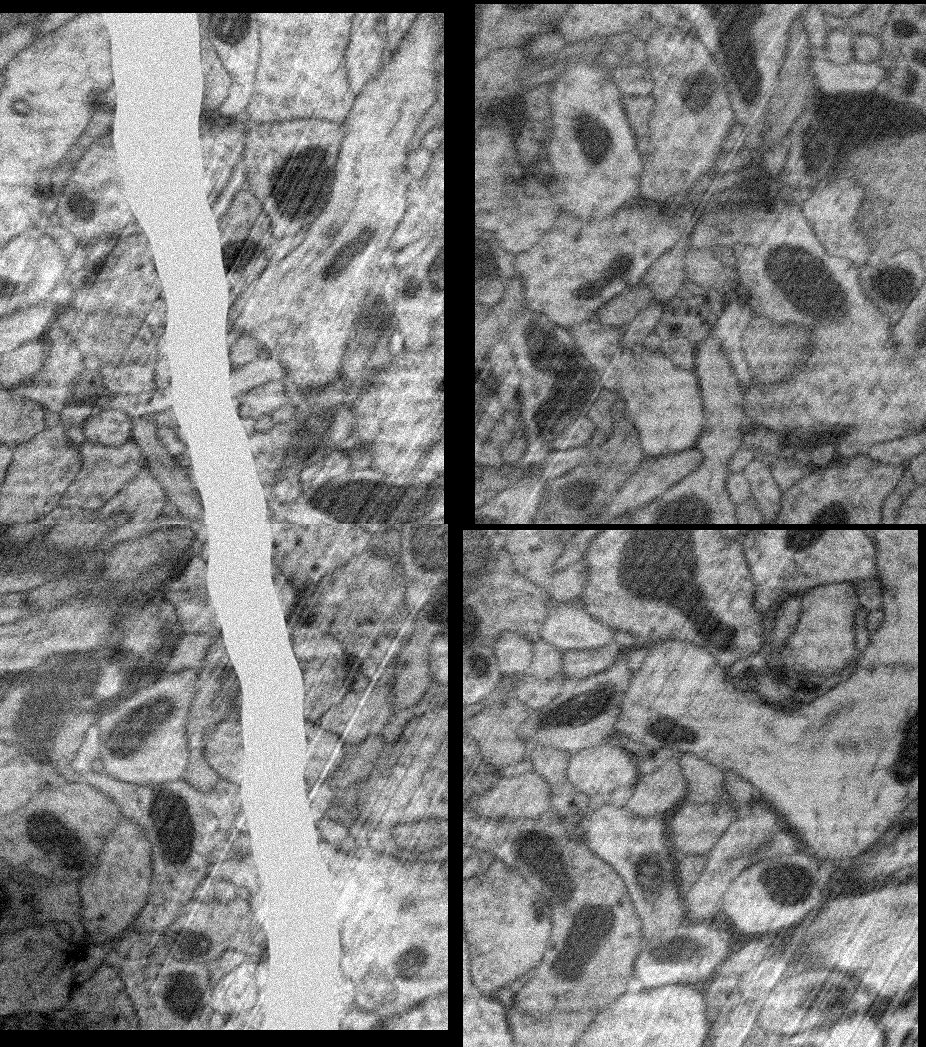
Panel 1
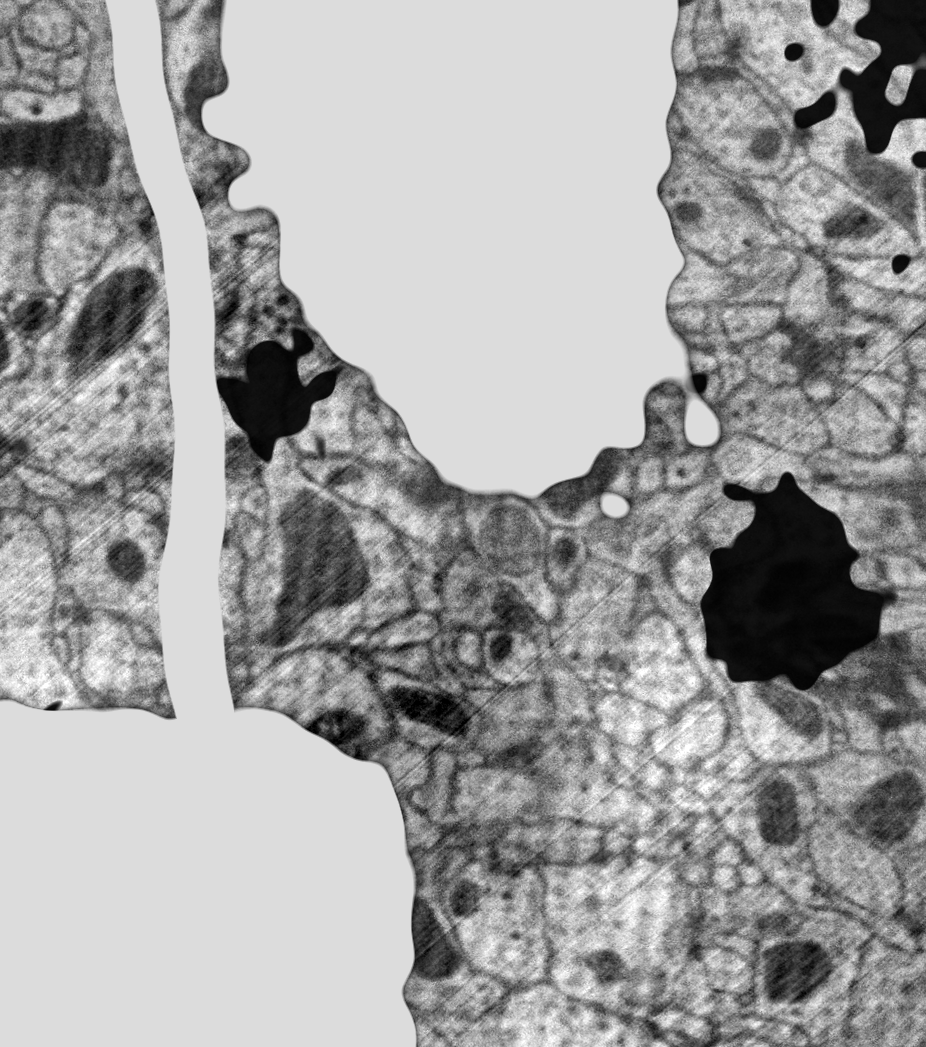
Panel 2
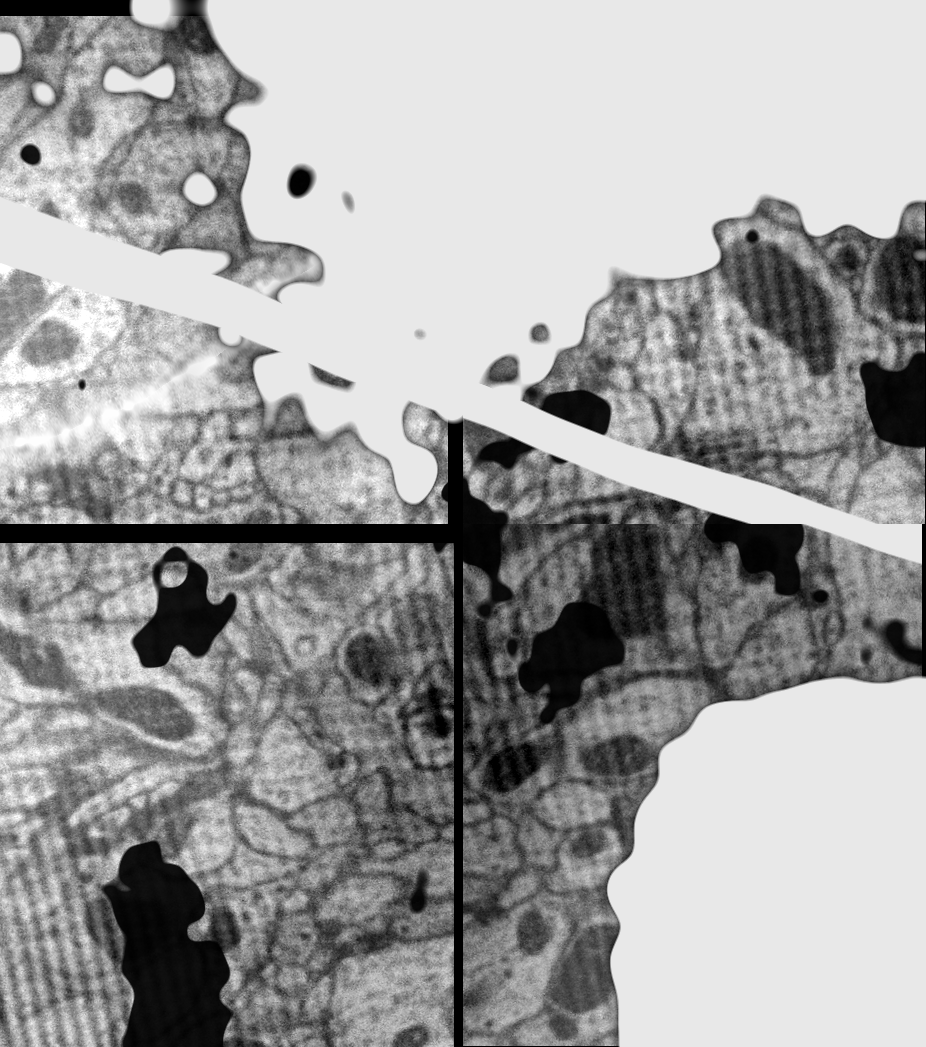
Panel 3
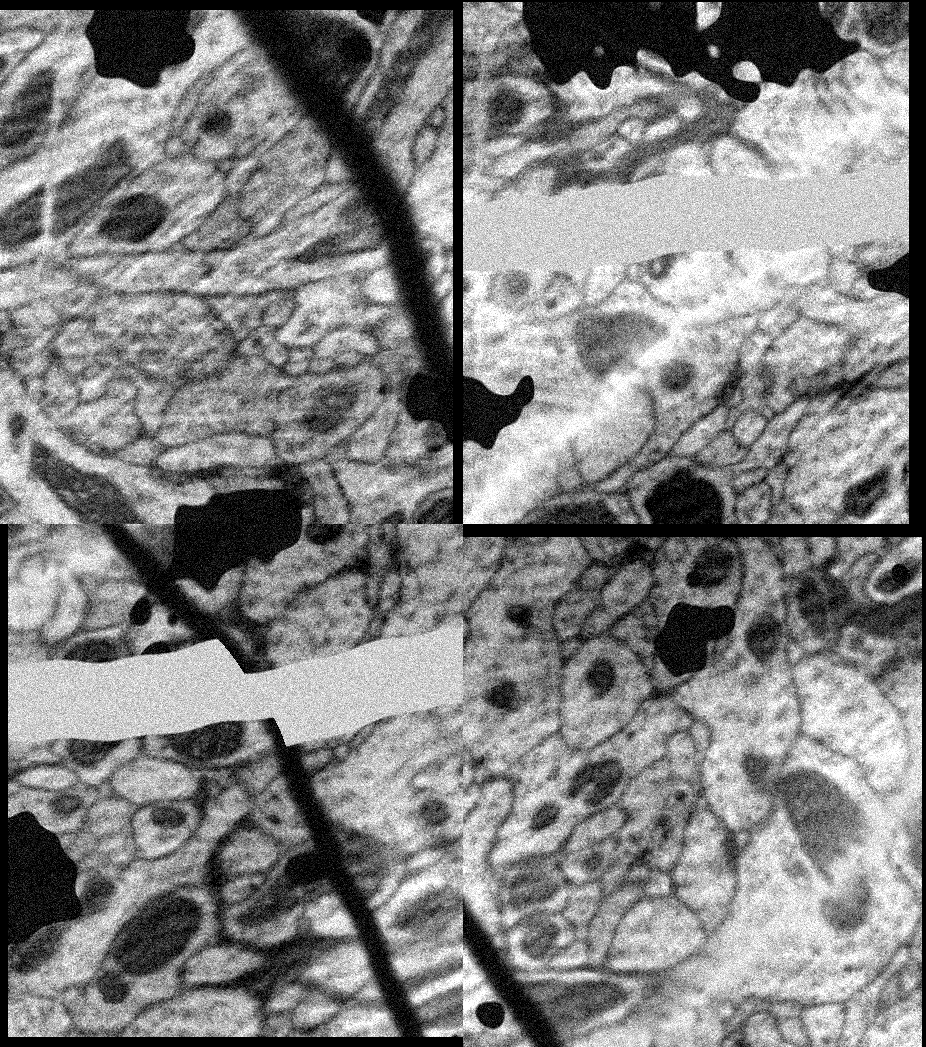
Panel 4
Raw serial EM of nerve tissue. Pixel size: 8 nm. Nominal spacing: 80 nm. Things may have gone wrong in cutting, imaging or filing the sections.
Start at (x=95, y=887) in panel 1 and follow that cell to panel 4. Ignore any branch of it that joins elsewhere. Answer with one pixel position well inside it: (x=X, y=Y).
(x=609, y=435)

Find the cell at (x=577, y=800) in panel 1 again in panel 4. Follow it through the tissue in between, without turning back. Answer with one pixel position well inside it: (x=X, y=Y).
(x=104, y=841)

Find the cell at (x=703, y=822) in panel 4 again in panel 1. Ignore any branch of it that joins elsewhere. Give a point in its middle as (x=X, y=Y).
(x=661, y=569)

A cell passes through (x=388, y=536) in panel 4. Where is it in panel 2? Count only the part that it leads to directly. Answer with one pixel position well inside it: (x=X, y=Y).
(x=52, y=523)

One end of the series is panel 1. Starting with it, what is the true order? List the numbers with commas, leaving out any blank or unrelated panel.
1, 2, 3, 4

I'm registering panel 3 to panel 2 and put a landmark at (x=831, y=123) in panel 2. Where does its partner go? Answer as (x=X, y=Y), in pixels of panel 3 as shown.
(x=66, y=191)

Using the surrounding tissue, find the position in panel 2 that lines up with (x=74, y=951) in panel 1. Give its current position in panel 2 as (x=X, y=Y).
(x=911, y=918)

